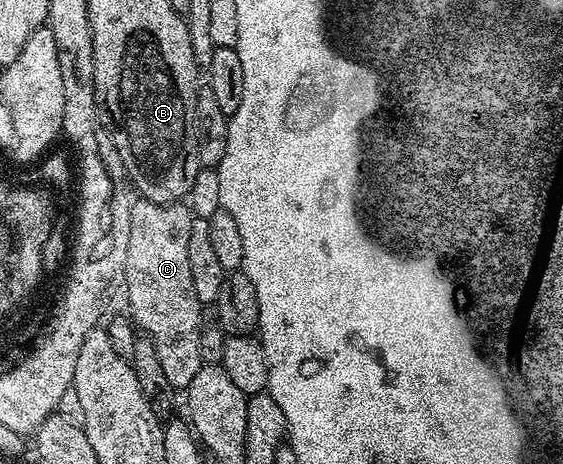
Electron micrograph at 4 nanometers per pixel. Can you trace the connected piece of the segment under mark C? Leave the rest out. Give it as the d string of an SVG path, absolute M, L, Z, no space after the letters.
M137 201L130 216L130 248L126 248L127 313L154 344L158 360L162 360L162 372L166 372L166 380L170 380L174 388L188 387L198 368L205 365L200 343L202 303L194 292L194 276L190 276L193 217L192 210L183 201L163 204Z

